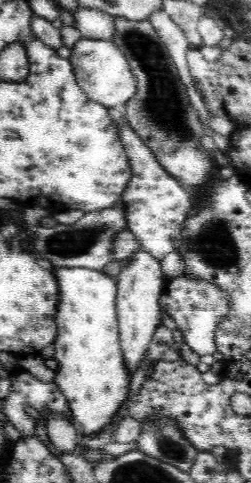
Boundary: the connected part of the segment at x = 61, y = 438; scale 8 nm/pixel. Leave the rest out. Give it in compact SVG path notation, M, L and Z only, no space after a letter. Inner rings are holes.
M45 409L44 422L53 450L59 453L78 452L76 447L80 444L80 439L72 425L72 420L63 417L58 412Z

